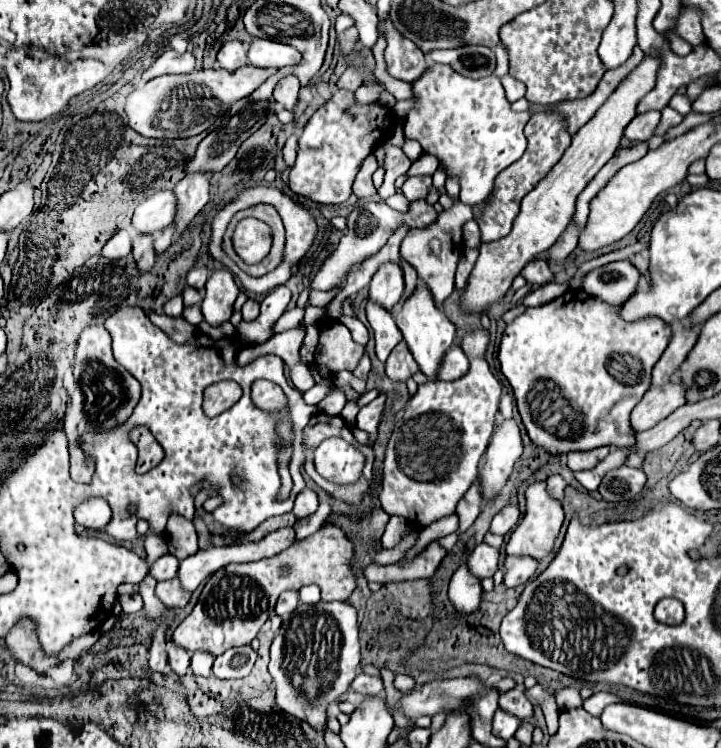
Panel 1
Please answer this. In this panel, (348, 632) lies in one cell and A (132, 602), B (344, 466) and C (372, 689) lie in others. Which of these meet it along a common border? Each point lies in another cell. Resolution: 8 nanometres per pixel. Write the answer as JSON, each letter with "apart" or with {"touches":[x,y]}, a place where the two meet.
{"A":"apart","B":"apart","C":{"touches":[353,679]}}

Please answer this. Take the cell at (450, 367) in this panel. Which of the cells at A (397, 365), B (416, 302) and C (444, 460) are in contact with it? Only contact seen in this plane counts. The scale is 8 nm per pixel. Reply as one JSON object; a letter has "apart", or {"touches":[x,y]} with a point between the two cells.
{"A":"apart","B":{"touches":[443,359]},"C":{"touches":[465,371]}}

